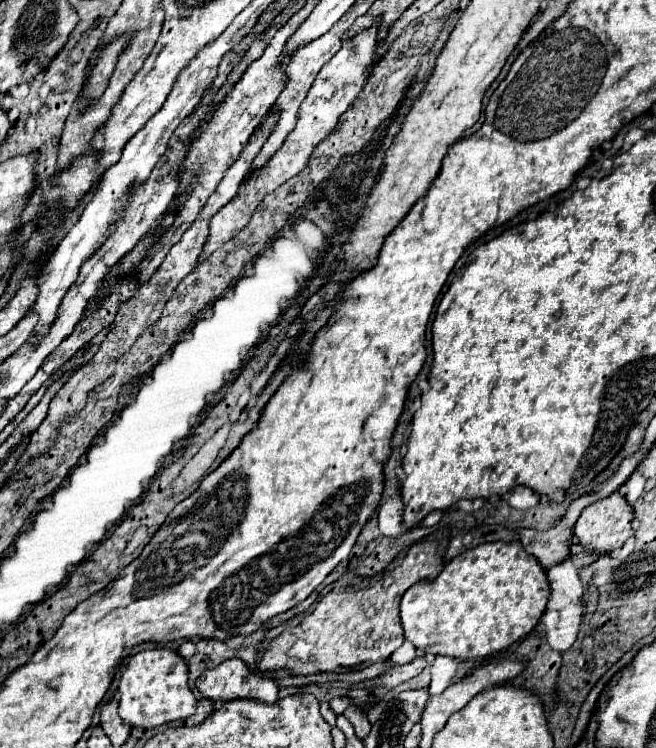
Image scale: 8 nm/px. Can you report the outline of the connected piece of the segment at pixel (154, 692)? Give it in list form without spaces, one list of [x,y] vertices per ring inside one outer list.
[[[146,649],[136,653],[120,677],[120,717],[142,729],[160,727],[172,721],[184,721],[196,711],[196,699],[188,685],[186,661],[170,649]]]

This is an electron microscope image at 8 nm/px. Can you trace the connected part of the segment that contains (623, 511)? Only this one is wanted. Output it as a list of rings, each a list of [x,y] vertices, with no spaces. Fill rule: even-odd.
[[[616,491],[612,495],[608,495],[606,499],[602,501],[596,501],[592,505],[588,505],[582,515],[578,517],[576,525],[574,525],[574,537],[576,541],[584,547],[584,549],[590,549],[594,553],[610,553],[614,549],[620,549],[628,537],[634,535],[634,529],[632,529],[632,507],[628,505],[628,501],[624,501],[624,497]]]

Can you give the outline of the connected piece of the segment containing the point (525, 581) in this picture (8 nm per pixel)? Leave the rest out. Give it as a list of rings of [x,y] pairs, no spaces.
[[[482,543],[448,561],[434,581],[416,583],[404,593],[400,603],[404,637],[424,653],[446,655],[460,661],[484,659],[508,649],[514,643],[520,643],[540,621],[548,595],[550,587],[546,581],[546,571],[522,549],[520,543]]]

